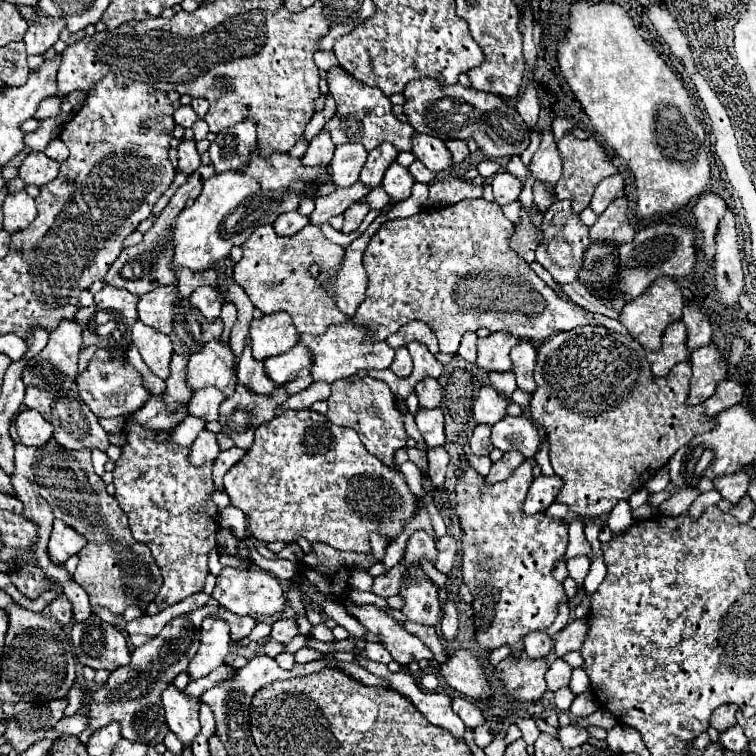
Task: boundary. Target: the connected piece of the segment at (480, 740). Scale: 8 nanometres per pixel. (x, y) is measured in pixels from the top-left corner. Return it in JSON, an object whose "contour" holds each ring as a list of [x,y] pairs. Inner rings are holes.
{"contour":[[[481,726],[481,728],[475,728],[475,744],[479,746],[479,748],[485,748],[491,740],[493,740],[493,734],[491,734],[491,730],[489,730],[489,726]]]}

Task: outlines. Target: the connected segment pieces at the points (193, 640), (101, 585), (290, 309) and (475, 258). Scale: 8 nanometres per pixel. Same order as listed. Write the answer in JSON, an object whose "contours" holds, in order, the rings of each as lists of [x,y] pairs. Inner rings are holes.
{"contours":[[[[183,616],[175,618],[173,624],[167,624],[153,640],[135,648],[131,656],[131,664],[111,672],[109,680],[93,694],[89,704],[91,728],[87,728],[79,736],[79,740],[87,744],[89,736],[97,728],[117,720],[121,724],[123,738],[131,742],[145,742],[145,744],[153,742],[161,726],[165,724],[165,718],[163,718],[165,712],[163,712],[163,704],[159,702],[159,694],[167,688],[167,682],[171,682],[179,672],[187,670],[187,664],[195,656],[197,648],[199,648],[199,630],[193,630],[193,626],[187,624]]],[[[51,438],[37,448],[35,482],[47,502],[51,502],[55,518],[67,522],[87,538],[87,544],[79,552],[73,578],[87,590],[91,612],[95,608],[107,608],[113,614],[123,614],[127,606],[145,610],[163,582],[159,574],[149,574],[149,550],[141,542],[135,542],[127,524],[127,514],[123,514],[115,496],[107,494],[103,478],[95,474],[91,450],[67,450]]],[[[307,224],[303,230],[299,230],[299,234],[293,236],[279,236],[273,226],[259,226],[259,230],[255,230],[251,234],[251,238],[243,244],[243,258],[241,262],[235,264],[233,268],[233,278],[235,282],[247,292],[247,296],[251,298],[251,302],[255,304],[255,308],[259,308],[265,314],[273,314],[273,312],[287,312],[293,318],[293,324],[297,328],[299,334],[323,334],[327,326],[331,324],[343,324],[349,320],[347,314],[343,314],[335,300],[325,292],[325,288],[317,282],[317,278],[313,278],[309,274],[309,266],[311,264],[319,264],[319,270],[337,270],[341,260],[343,260],[345,250],[333,242],[329,242],[319,226],[311,226]]],[[[465,198],[453,206],[423,210],[417,216],[383,222],[371,236],[371,242],[363,254],[363,266],[369,284],[365,300],[353,314],[351,324],[365,328],[365,342],[383,342],[407,322],[421,320],[437,334],[439,350],[445,354],[455,354],[463,334],[469,330],[475,332],[479,328],[515,334],[521,340],[545,340],[555,332],[573,330],[583,324],[595,326],[597,322],[587,318],[579,310],[579,306],[561,300],[509,246],[513,234],[513,222],[501,212],[495,202],[489,202],[485,198]],[[471,278],[475,278],[475,282],[483,282],[483,286],[491,286],[491,294],[495,294],[495,302],[499,302],[495,310],[471,310],[471,306],[459,306],[459,298],[455,298],[455,286],[459,286],[459,282],[471,282]]]]}

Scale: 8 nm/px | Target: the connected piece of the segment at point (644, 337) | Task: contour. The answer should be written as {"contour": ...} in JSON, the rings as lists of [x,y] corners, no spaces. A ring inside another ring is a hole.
{"contour":[[[657,278],[635,302],[629,302],[621,308],[621,324],[627,328],[629,336],[635,338],[645,350],[659,350],[661,348],[661,336],[665,332],[665,328],[675,322],[681,320],[681,310],[683,310],[685,302],[683,302],[683,294],[679,290],[679,286],[669,278]]]}

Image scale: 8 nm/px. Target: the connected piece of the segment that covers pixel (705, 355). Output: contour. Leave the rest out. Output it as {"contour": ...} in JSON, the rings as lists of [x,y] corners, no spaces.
{"contour":[[[715,344],[697,348],[691,352],[691,384],[687,404],[705,402],[717,388],[717,384],[727,374],[727,364],[723,362]]]}

